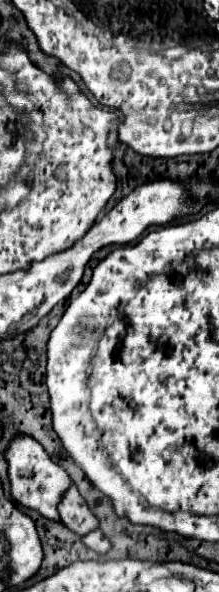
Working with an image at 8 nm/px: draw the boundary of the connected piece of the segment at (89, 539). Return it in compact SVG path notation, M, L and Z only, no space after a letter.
M91 530L91 532L87 532L85 536L81 536L81 542L83 542L85 546L93 548L93 550L99 552L99 554L105 554L105 552L111 548L109 540L103 536L101 530Z

